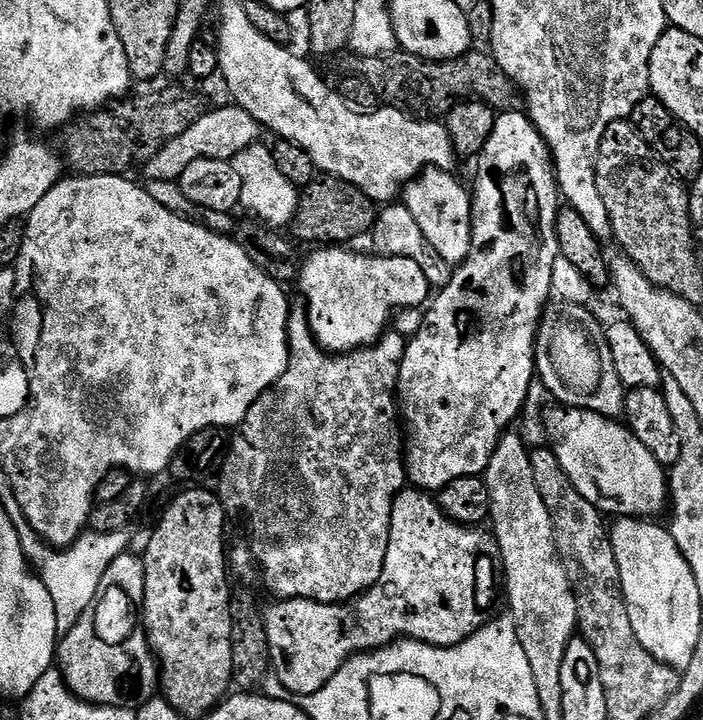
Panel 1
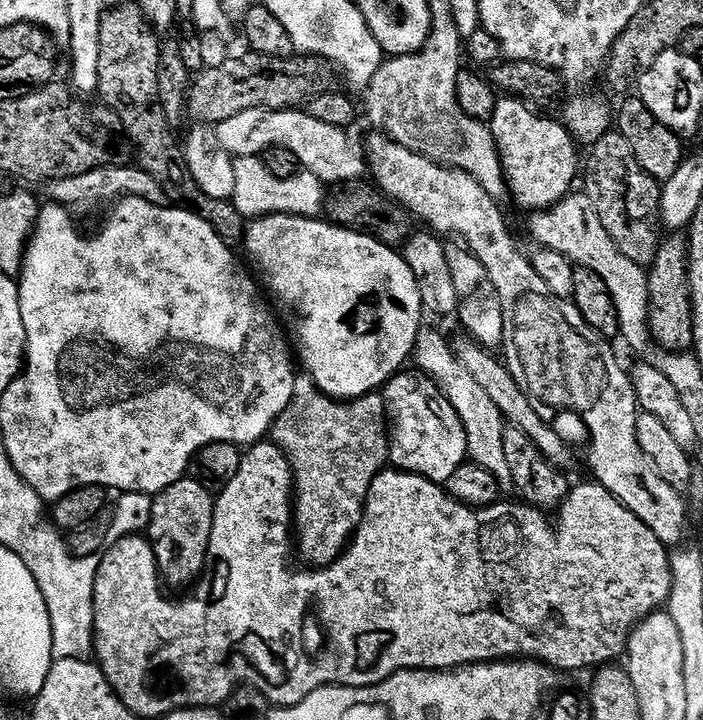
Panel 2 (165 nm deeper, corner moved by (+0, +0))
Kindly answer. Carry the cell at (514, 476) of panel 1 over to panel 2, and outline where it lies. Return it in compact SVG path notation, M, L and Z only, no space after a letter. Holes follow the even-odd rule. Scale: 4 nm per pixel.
M421 327L416 339L414 364L423 375L430 377L442 390L442 394L454 406L458 418L465 426L468 456L471 463L486 466L490 474L499 482L501 489L512 488L510 465L506 462L506 419L500 412L493 399L482 390L481 383L470 374L450 347L450 340L443 336L436 328ZM416 360L416 364L415 364Z

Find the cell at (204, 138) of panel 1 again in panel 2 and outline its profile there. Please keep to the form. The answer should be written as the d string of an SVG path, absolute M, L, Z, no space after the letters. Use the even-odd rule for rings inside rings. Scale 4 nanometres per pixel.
M252 109L227 118L215 125L222 146L234 158L237 156L263 157L268 148L294 150L300 167L314 174L325 184L348 183L367 173L365 141L342 127L332 126L309 115L307 111L288 109Z

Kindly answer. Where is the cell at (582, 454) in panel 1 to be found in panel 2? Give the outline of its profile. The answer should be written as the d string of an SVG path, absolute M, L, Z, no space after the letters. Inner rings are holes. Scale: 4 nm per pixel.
M462 336L457 341L454 340L452 349L466 367L466 370L481 383L482 390L485 390L486 394L493 399L494 404L498 406L504 418L513 427L523 430L550 460L561 462L560 460L565 458L568 452L566 440L569 440L572 444L582 443L581 445L583 445L589 439L588 428L584 425L583 418L574 412L559 413L555 417L557 419L556 428L546 424L538 412L540 410L535 406L531 397L520 387L520 383L511 372L511 369L505 363L503 365L498 362L493 357L495 355L489 349L479 345L471 337Z

